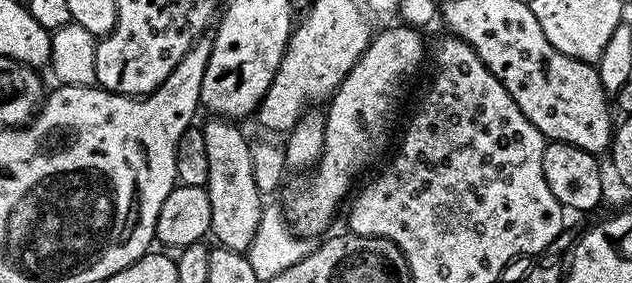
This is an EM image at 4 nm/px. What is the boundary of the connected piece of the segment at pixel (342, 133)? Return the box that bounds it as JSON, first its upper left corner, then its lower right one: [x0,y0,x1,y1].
[290,24,425,235]

